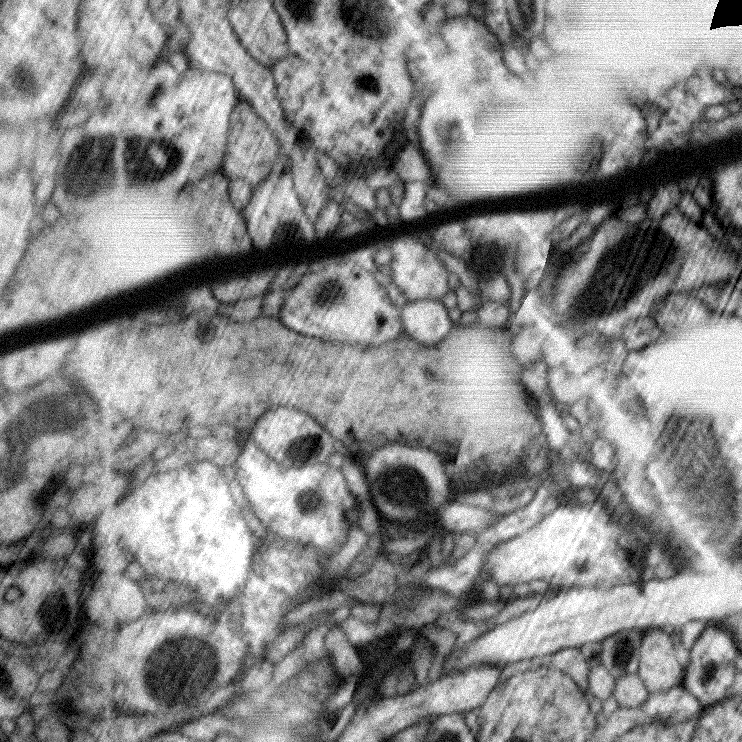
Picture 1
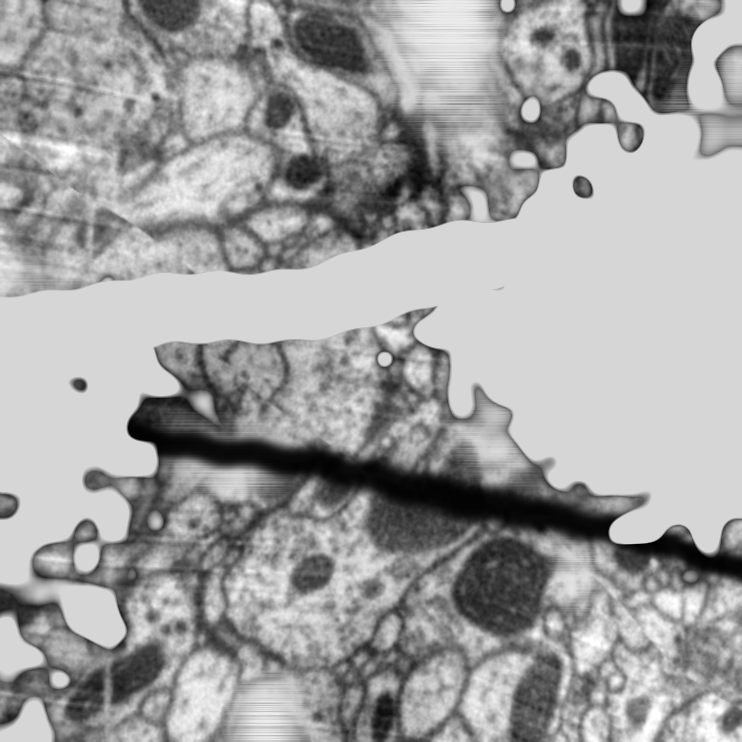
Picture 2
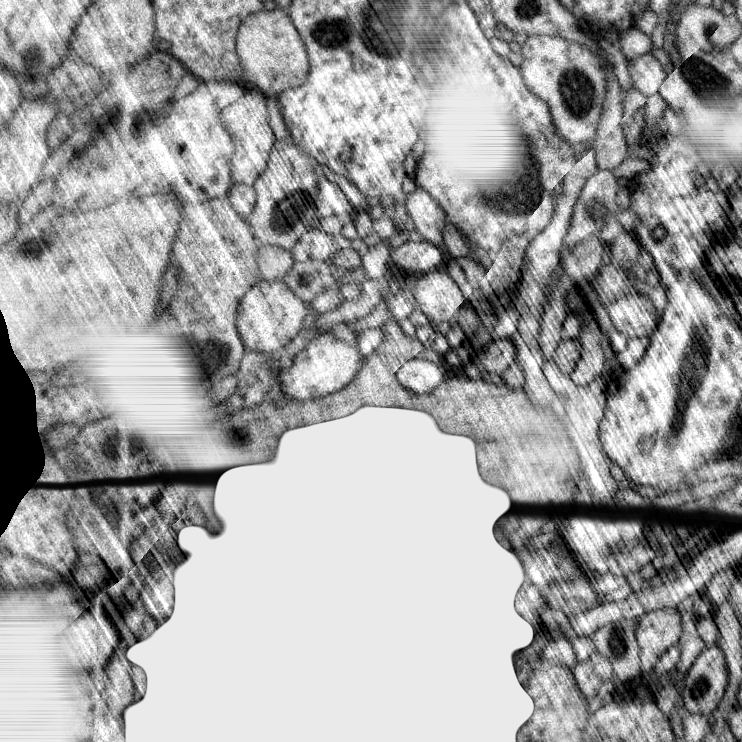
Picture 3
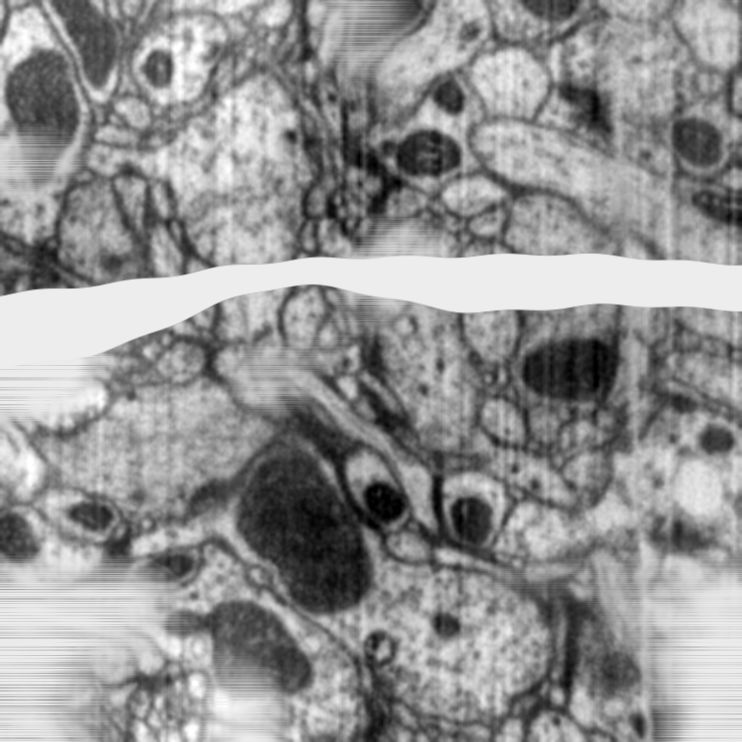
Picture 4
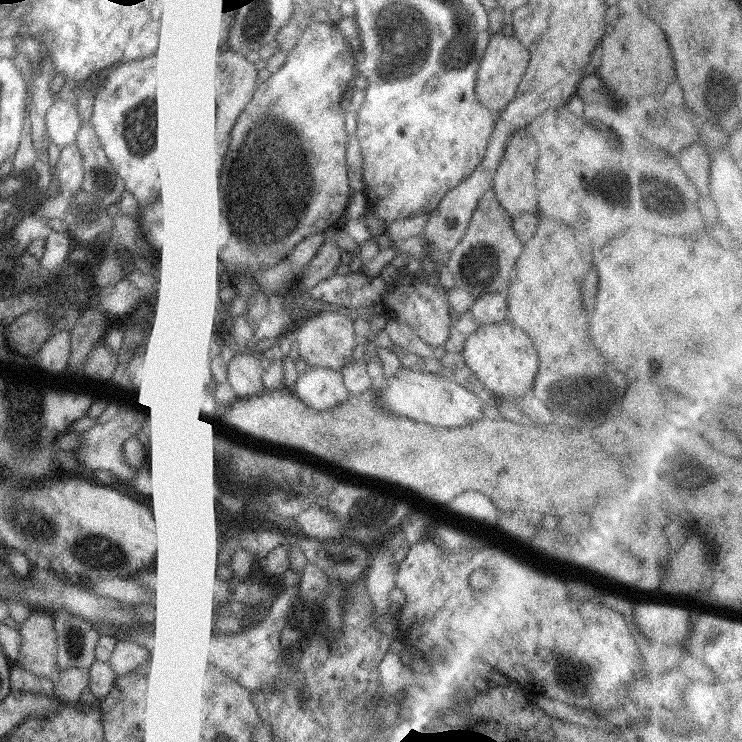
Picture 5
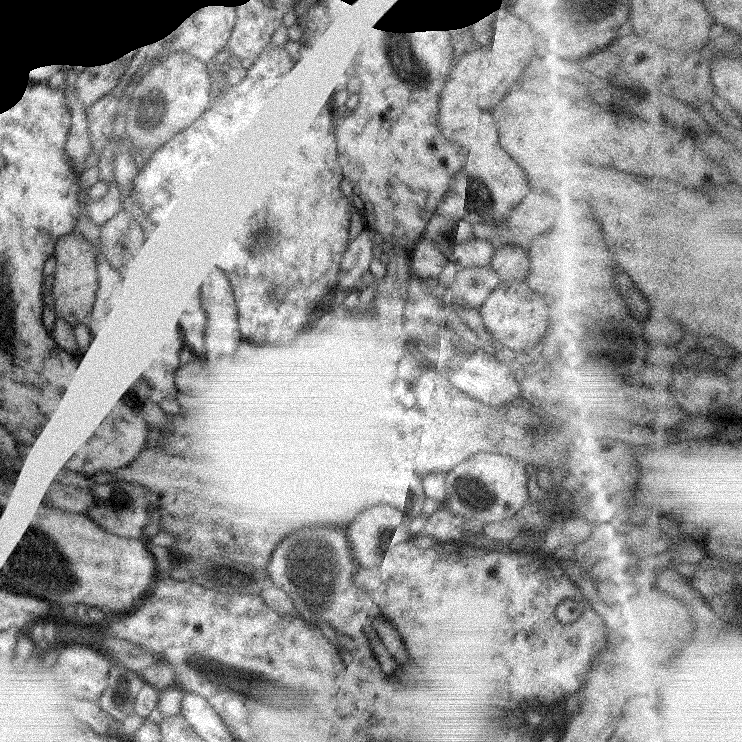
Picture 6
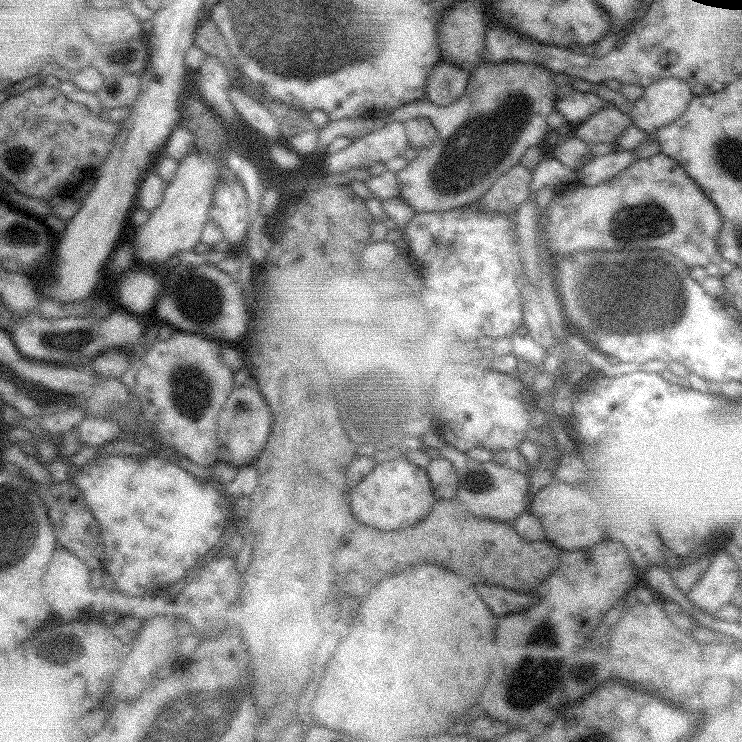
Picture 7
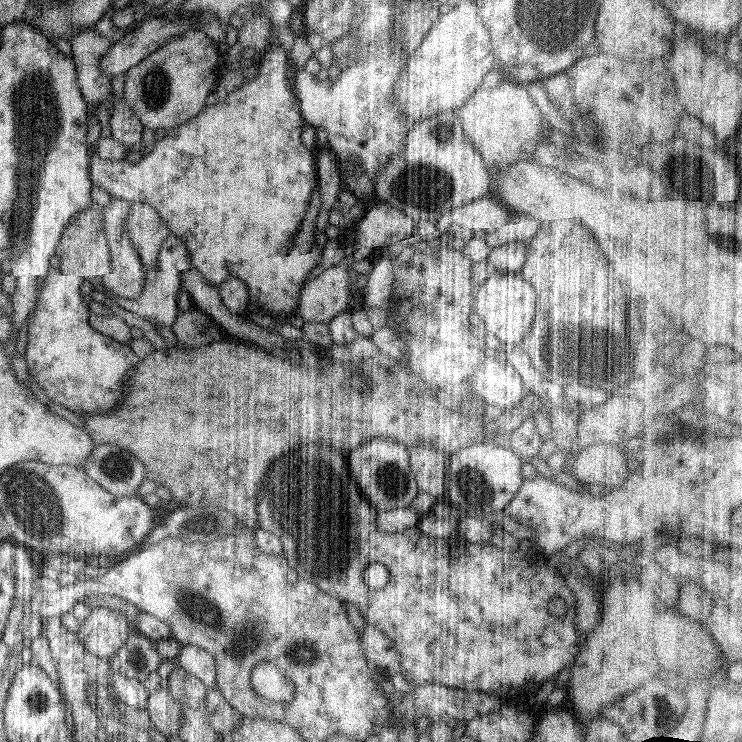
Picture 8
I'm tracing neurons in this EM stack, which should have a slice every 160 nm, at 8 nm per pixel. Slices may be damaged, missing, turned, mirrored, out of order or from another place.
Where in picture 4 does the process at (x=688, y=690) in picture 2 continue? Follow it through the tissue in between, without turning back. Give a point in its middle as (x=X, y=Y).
(x=97, y=717)

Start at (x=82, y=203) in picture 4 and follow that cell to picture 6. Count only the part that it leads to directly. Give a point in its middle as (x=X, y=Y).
(x=76, y=278)

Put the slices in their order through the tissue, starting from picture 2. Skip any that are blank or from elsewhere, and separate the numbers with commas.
2, 4, 8, 6, 3, 5, 1, 7

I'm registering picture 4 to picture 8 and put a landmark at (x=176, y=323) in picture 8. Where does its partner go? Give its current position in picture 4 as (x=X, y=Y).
(x=158, y=361)

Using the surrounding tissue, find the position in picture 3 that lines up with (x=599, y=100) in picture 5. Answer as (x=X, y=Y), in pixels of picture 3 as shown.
(x=161, y=75)

